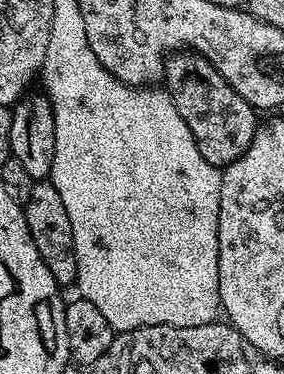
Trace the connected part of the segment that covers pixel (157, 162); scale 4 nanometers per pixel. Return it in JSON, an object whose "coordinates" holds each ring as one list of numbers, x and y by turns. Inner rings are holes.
{"coordinates":[[74,24,74,26,53,25,51,37,47,39,47,56,43,56,39,82,45,85,43,93,49,99,53,115,55,116,55,160,51,164,49,178,59,192,63,205,67,207,67,216,71,219,71,236,73,237,75,260,77,261,77,281,75,286,76,289,81,289,78,290,80,297,86,298,88,302,95,304,95,308,99,308,99,312,107,319,107,324,111,324,114,332,134,330,144,326,198,326,199,324,218,321,219,311,221,310,221,297,219,296,219,196,221,195,221,170,218,167,207,164,207,160,203,160,203,155,199,152,199,148,191,136,191,128,187,128,187,120,183,120,183,116,179,116,179,108,175,108,169,93,161,88,124,86,119,79,111,76,111,72,107,72,107,68,103,68,103,64,99,64,95,52,91,52,91,44,87,44,87,28,80,24]]}

